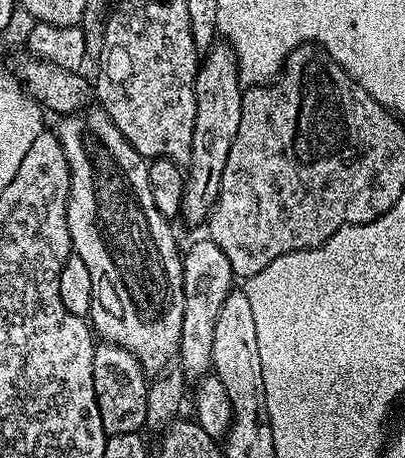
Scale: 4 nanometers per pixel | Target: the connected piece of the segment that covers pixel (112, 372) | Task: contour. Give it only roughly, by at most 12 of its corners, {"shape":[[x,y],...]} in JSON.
{"shape":[[94,347],[92,375],[108,435],[147,424],[148,377],[124,347]]}

